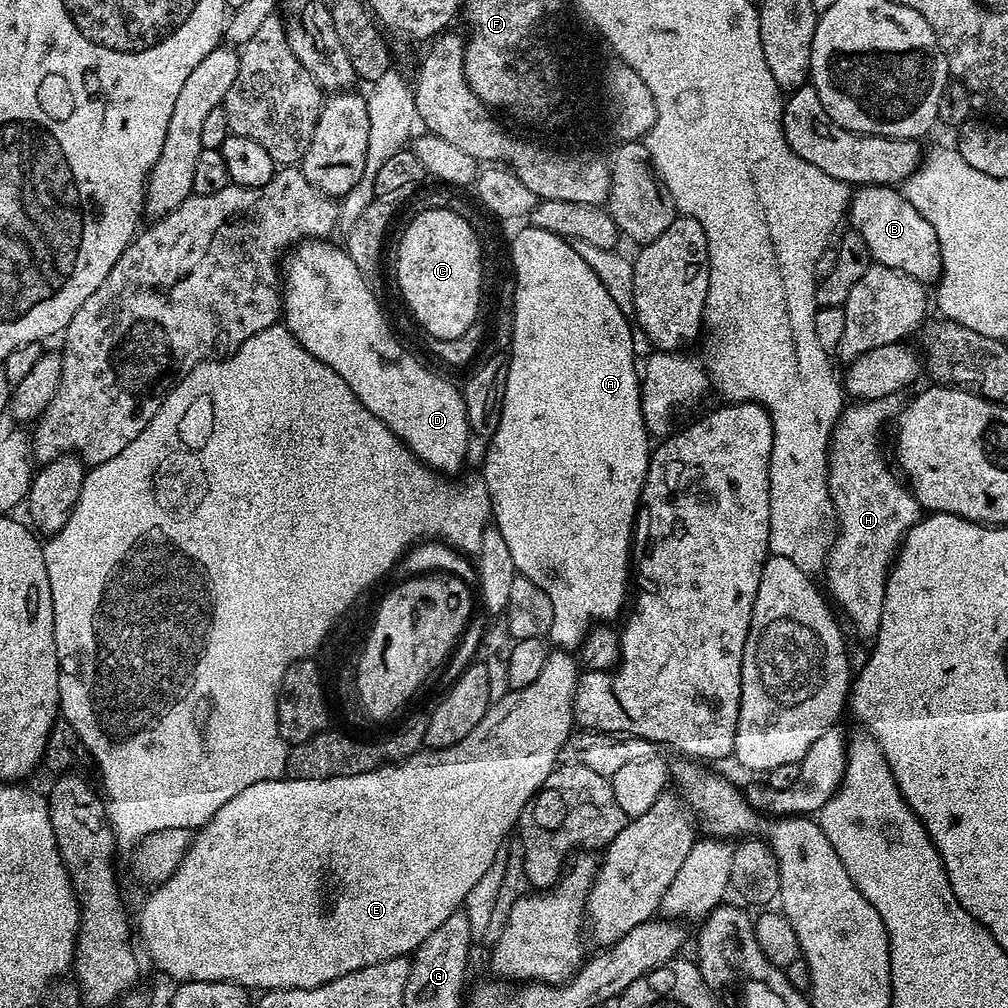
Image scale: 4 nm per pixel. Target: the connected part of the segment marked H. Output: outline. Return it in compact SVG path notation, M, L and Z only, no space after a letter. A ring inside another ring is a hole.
M894 395L881 400L849 403L832 432L832 447L828 457L828 489L832 494L832 505L836 508L838 531L836 540L828 551L822 575L828 579L826 592L834 604L836 599L835 607L848 615L848 620L856 627L858 635L868 638L875 638L880 629L882 606L886 598L886 582L889 571L897 559L900 545L904 543L904 533L922 518L921 506L913 496L911 488L895 471L892 473L888 469L888 464L884 461L884 452L880 449L880 431L888 419L891 421L899 413L902 407L900 399L899 395Z

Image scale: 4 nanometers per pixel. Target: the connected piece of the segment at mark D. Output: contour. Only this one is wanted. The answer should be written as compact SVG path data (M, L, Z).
M327 239L303 241L287 253L282 264L282 323L291 330L294 338L318 362L330 366L354 390L354 394L387 428L402 440L416 459L440 474L456 472L464 464L468 452L470 429L464 405L464 394L448 380L435 376L424 364L419 364L400 345L392 333L378 296L371 292L365 278L343 247L328 244Z

